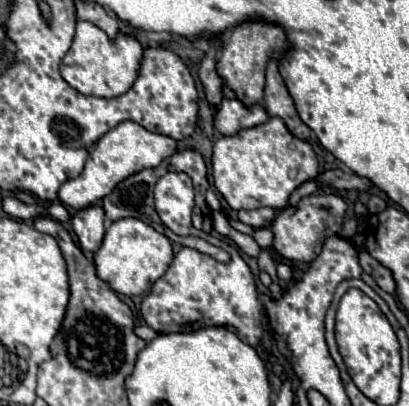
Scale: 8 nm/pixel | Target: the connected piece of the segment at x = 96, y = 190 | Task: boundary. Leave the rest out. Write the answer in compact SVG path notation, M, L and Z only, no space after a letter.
M121 122L113 130L109 130L107 134L103 134L93 144L93 148L89 150L89 158L85 162L83 172L77 178L67 180L59 188L57 198L65 206L71 206L75 210L91 206L91 204L99 202L101 198L105 198L107 194L111 194L111 190L121 180L129 178L131 174L135 174L135 172L139 172L143 168L157 168L161 164L161 160L169 158L175 150L177 150L177 142L173 138L149 132L143 126L139 126L137 122Z

